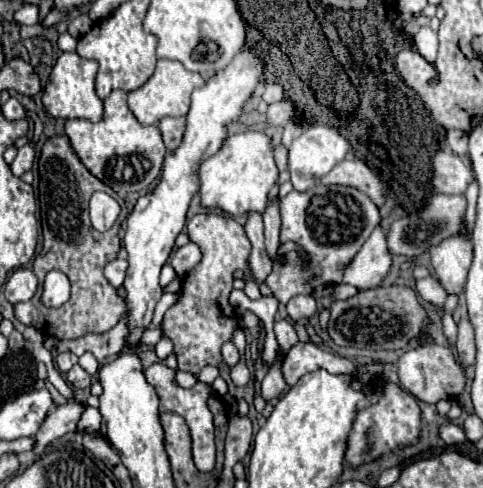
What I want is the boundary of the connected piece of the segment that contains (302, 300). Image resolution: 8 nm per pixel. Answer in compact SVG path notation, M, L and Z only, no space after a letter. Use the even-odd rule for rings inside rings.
M294 296L288 302L288 316L298 322L302 318L312 318L316 314L316 300L312 296Z

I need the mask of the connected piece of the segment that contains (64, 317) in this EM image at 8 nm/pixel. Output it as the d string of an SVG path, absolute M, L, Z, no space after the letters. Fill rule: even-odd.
M54 136L46 140L42 148L42 156L38 160L40 170L40 216L42 216L42 234L44 234L44 248L34 260L34 274L40 282L36 294L28 302L14 304L16 318L26 324L34 326L44 336L56 336L60 340L64 338L80 338L86 332L108 332L112 326L118 324L118 320L126 314L124 298L118 296L116 288L104 278L104 266L110 260L116 260L120 252L120 224L122 218L114 224L112 230L100 234L92 228L90 216L88 216L88 200L92 192L102 190L108 192L112 198L116 198L122 206L122 212L126 212L124 200L106 184L102 184L98 178L94 178L84 164L78 160L78 156L72 152L66 136ZM60 270L70 278L72 284L72 296L70 302L60 308L46 308L40 304L42 296L42 282L46 272Z

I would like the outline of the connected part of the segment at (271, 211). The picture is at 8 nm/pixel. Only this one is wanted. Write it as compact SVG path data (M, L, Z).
M274 200L272 206L268 206L268 210L262 214L264 218L264 228L266 228L266 252L270 258L276 256L280 240L280 212L278 212L278 200Z

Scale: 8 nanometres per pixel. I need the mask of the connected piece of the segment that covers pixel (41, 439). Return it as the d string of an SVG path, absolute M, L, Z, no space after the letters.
M68 400L62 406L54 406L52 412L46 416L44 424L40 426L38 434L36 434L36 448L34 452L42 454L42 450L56 438L76 432L78 430L78 420L82 416L82 412L86 410L84 402L78 400Z

